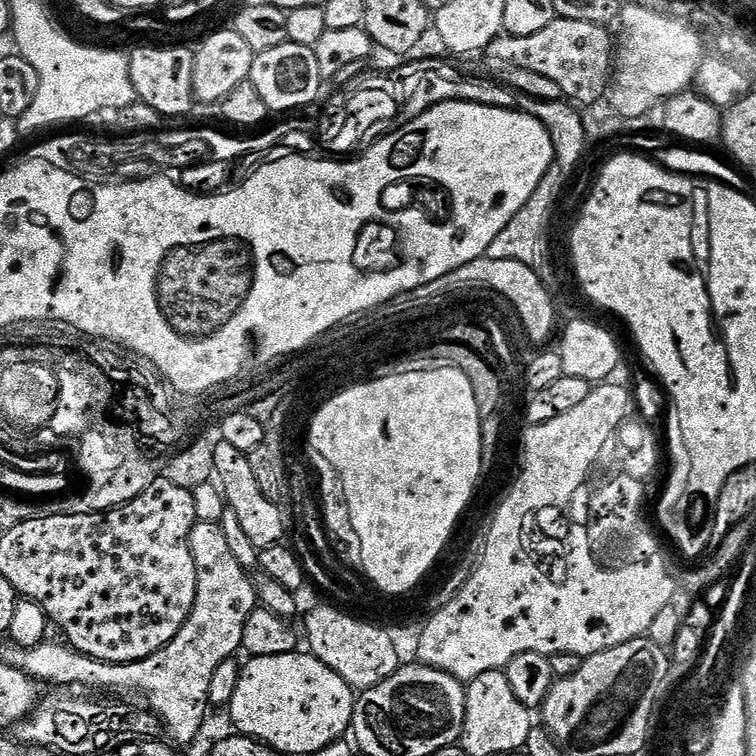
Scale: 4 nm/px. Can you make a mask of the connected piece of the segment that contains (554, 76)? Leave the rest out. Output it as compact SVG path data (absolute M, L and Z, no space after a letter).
M557 19L546 26L546 30L538 30L538 34L529 36L509 36L502 34L486 49L486 56L498 58L499 61L508 62L522 70L534 71L542 74L561 86L561 94L569 101L580 104L596 104L600 99L605 99L610 88L610 81L614 71L614 40L608 33L609 29L603 24L594 22L574 22L573 20Z

